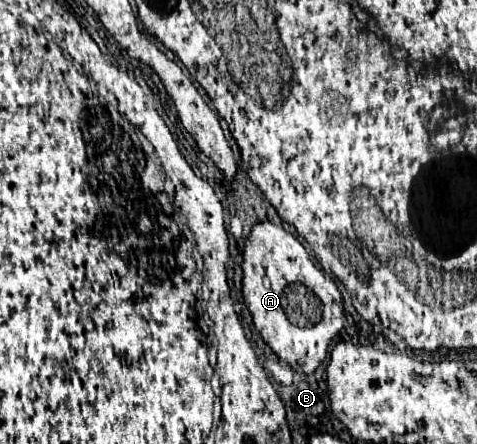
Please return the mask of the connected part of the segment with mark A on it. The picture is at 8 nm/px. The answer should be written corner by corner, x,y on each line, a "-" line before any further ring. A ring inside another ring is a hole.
259,222
251,228
245,248
243,248
243,300
253,316
253,324
261,338
269,344
269,348
279,356
281,362
291,364
293,370
301,370
303,374
313,374
315,368
327,356
327,346
335,334
345,328
343,302
337,286
325,278
325,274
311,262
303,244
289,234
283,226
273,222

